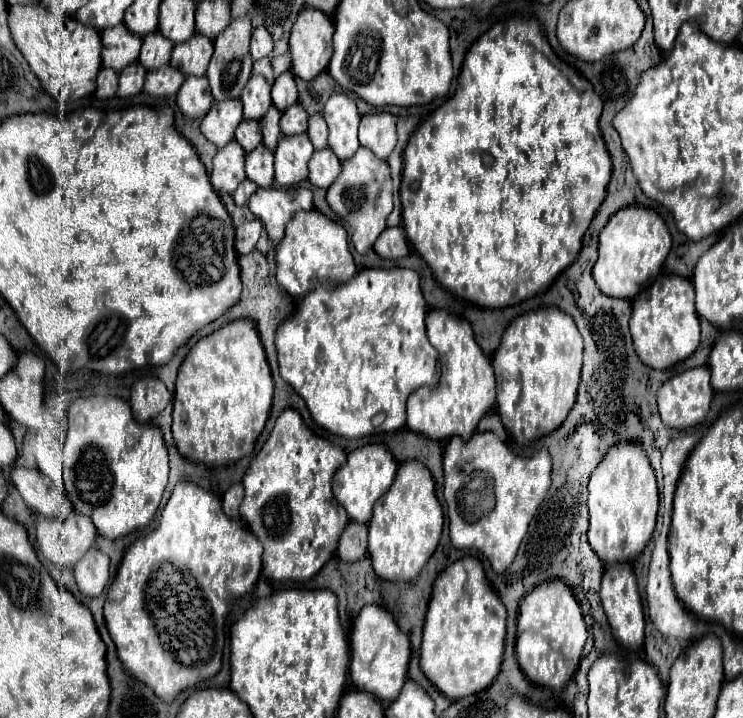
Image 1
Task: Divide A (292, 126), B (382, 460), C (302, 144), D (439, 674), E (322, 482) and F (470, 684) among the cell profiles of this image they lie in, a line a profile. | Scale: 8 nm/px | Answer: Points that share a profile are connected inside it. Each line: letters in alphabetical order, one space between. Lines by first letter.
A
B
C
D F
E

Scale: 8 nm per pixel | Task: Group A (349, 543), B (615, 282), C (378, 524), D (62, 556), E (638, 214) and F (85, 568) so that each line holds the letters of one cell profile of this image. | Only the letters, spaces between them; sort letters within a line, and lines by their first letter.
A
B E
C
D
F

